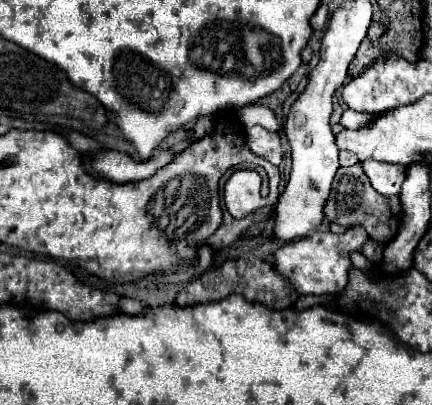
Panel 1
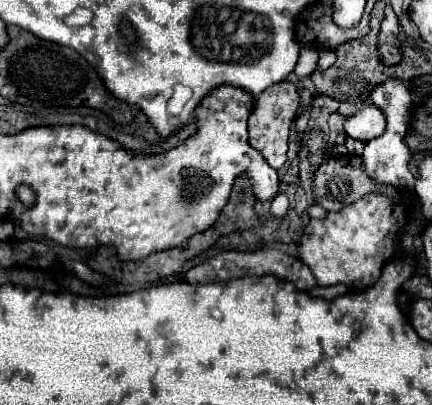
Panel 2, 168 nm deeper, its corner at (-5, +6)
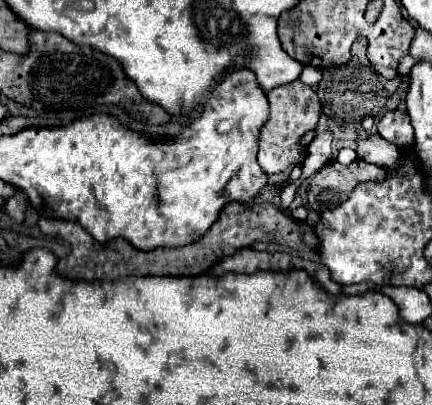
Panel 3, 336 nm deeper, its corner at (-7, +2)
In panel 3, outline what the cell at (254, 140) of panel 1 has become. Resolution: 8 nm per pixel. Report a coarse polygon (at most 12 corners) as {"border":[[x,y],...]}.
{"border":[[299,80],[267,94],[259,166],[283,172],[305,158],[299,138],[321,104]]}

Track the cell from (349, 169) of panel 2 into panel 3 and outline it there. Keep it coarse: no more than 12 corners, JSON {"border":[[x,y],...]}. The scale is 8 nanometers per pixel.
{"border":[[357,158],[331,160],[309,184],[309,208],[333,210],[357,184],[379,182],[387,172]]}

